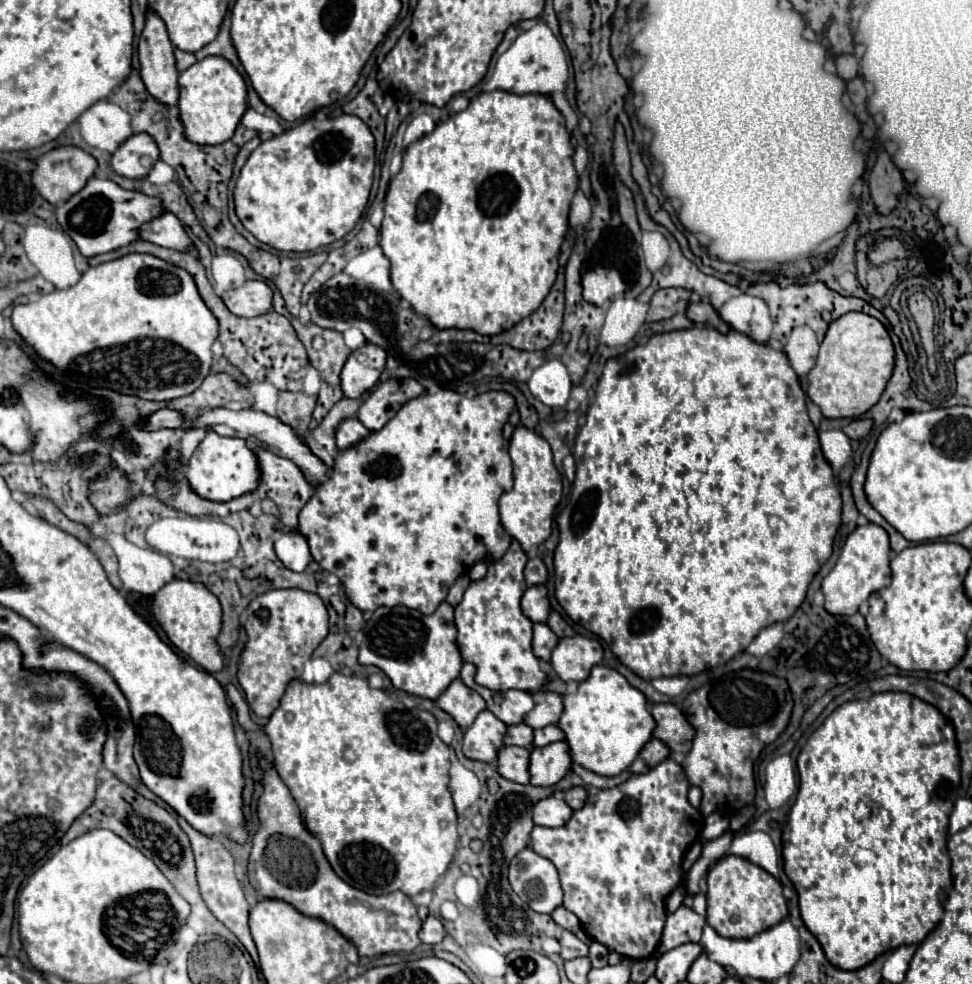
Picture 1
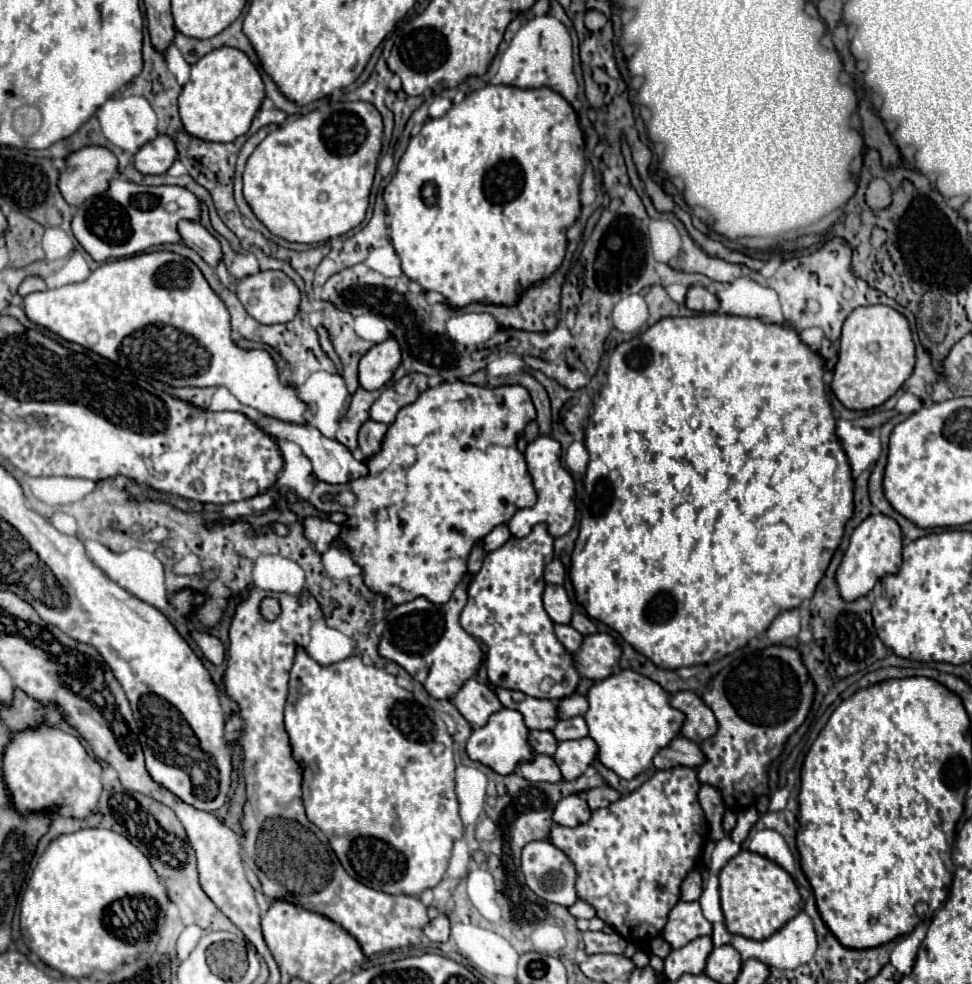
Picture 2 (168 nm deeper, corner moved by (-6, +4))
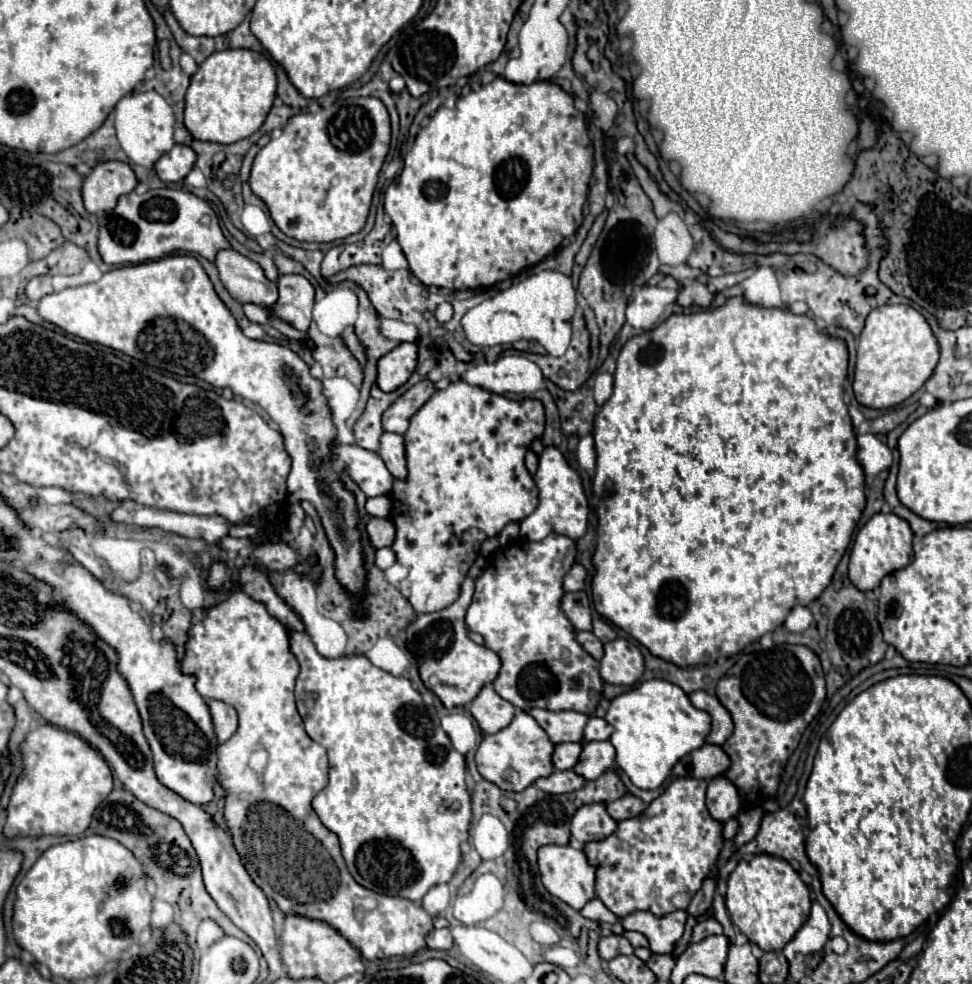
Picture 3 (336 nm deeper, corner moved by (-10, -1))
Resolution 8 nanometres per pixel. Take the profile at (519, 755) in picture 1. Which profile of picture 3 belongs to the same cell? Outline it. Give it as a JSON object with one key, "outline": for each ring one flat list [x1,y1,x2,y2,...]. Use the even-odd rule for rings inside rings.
{"outline":[[555,770,555,774,547,778,539,778,539,782,533,782,533,784,549,794,565,794,565,792,573,792,585,786,585,780,577,776,573,770,565,770,565,772]]}

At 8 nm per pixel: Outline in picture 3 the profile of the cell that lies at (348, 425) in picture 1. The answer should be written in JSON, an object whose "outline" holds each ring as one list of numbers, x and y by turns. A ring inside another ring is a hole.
{"outline":[[383,432,379,440,379,456,385,462,387,470,395,478,405,478,407,476,407,464,405,464,405,446,403,446,403,436,401,434,391,434]]}

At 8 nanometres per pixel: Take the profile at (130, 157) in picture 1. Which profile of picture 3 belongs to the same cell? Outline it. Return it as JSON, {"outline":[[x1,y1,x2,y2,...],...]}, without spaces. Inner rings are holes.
{"outline":[[175,144,155,162,155,172,163,182,179,182,195,164,195,152,189,146]]}

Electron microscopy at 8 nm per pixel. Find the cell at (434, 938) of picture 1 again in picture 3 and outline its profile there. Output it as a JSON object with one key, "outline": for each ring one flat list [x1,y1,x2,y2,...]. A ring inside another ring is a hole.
{"outline":[[435,928,427,934,427,946,429,948,437,948,437,950,449,950,453,946,453,938,451,938,451,930,449,928]]}

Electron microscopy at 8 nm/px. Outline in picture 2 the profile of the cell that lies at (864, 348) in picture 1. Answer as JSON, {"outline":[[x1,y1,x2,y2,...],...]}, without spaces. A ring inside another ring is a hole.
{"outline":[[887,305,857,307,843,325,839,363,831,389,837,399,855,411,867,411,885,403,911,377,915,367,915,343,909,321]]}

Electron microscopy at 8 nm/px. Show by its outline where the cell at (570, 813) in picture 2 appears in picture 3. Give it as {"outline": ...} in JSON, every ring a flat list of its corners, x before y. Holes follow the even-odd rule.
{"outline":[[583,804,571,818,571,836,581,844,603,840,615,830,617,822,607,814,605,804]]}

